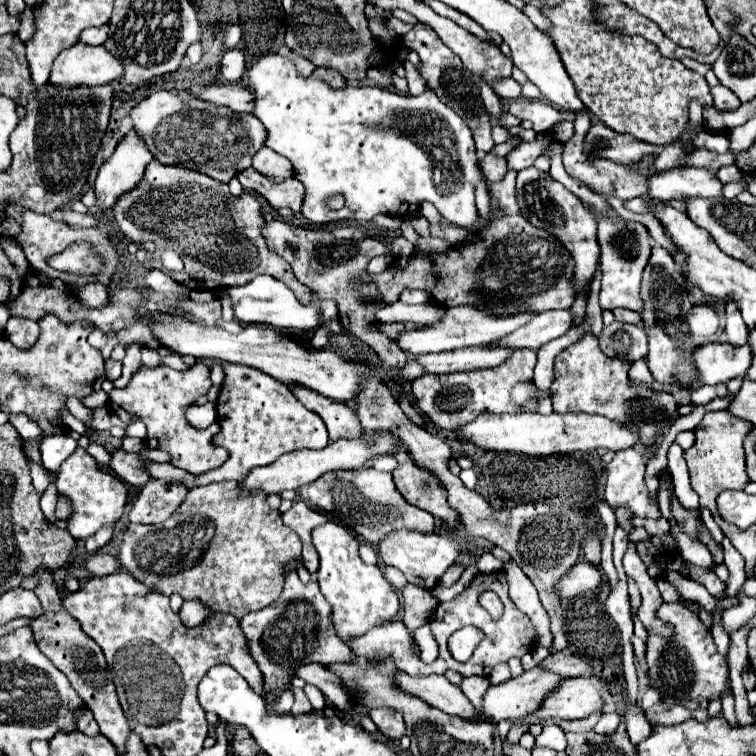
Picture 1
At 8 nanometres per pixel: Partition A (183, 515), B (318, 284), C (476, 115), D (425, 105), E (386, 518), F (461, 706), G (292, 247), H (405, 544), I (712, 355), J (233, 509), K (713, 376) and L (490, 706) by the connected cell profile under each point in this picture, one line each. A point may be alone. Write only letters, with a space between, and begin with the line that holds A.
A J
B G
C
D
E
F
H
I K
L

